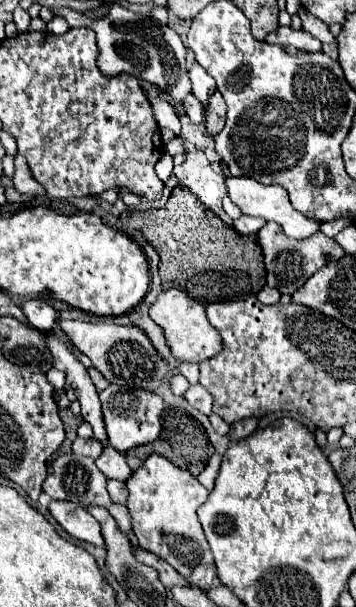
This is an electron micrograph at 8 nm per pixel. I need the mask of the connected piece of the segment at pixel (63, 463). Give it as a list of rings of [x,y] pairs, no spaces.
[[[65,453],[65,455],[59,455],[47,469],[47,479],[43,481],[43,491],[51,497],[51,499],[65,499],[65,501],[73,501],[73,503],[79,503],[83,507],[95,503],[95,505],[103,505],[109,509],[109,513],[113,515],[113,519],[117,521],[117,527],[119,531],[131,535],[133,531],[133,525],[131,525],[131,515],[127,511],[125,505],[119,505],[115,503],[109,493],[107,493],[107,477],[95,467],[95,461],[89,459],[89,457],[79,457],[79,467],[77,467],[77,455],[75,453]]]

